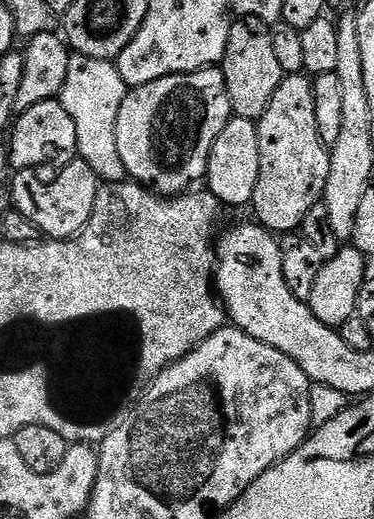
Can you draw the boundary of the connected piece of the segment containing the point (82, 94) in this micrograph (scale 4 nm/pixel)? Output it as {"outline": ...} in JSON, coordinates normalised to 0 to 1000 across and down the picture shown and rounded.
{"outline":[[[211,102],[190,108],[182,152],[171,152],[160,193],[171,214],[193,222],[193,237],[203,237],[209,303],[235,314],[246,329],[257,329],[273,353],[340,347],[332,306],[321,306],[321,291],[310,285],[310,229],[321,229],[321,206],[340,177],[342,166],[332,152],[321,152],[321,137],[307,119],[246,114]]]}

